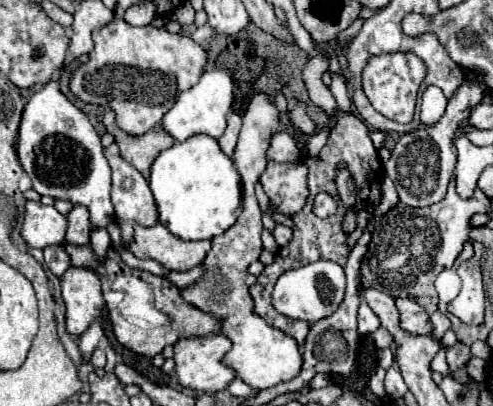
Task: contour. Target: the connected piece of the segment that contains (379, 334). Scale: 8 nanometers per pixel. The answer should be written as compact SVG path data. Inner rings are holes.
M381 326L381 328L377 328L375 332L373 332L373 340L375 340L375 344L377 344L377 348L389 348L391 346L391 334Z

